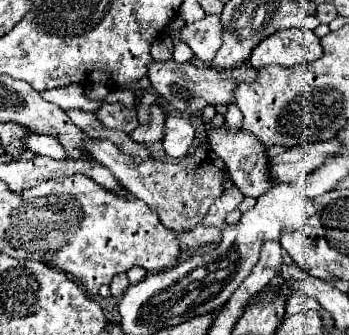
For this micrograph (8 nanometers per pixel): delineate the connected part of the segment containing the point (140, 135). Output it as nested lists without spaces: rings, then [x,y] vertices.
[[[152,107],[150,115],[152,115],[152,121],[148,125],[140,125],[138,129],[134,129],[130,133],[132,141],[154,143],[154,141],[162,139],[162,133],[164,133],[164,113],[162,113],[160,107]]]

